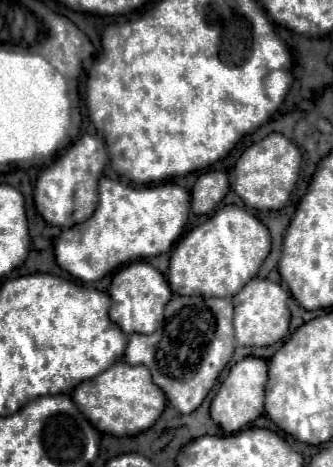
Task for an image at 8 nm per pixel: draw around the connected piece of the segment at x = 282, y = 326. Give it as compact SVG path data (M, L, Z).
M253 278L247 286L233 296L235 306L235 336L239 346L271 346L289 332L289 308L287 290L267 278Z

